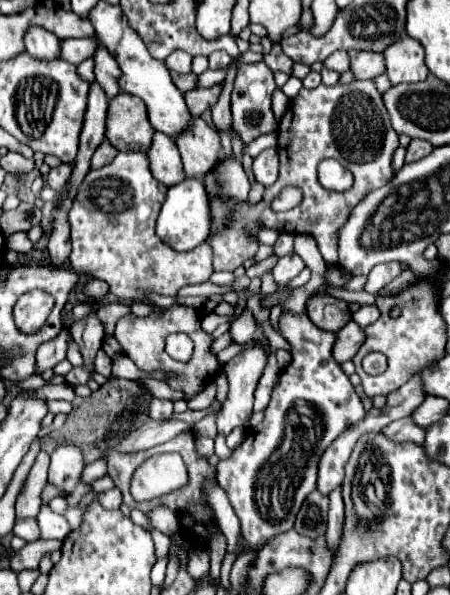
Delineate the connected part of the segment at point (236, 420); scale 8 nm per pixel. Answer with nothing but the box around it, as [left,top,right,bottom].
[217,341,269,435]

